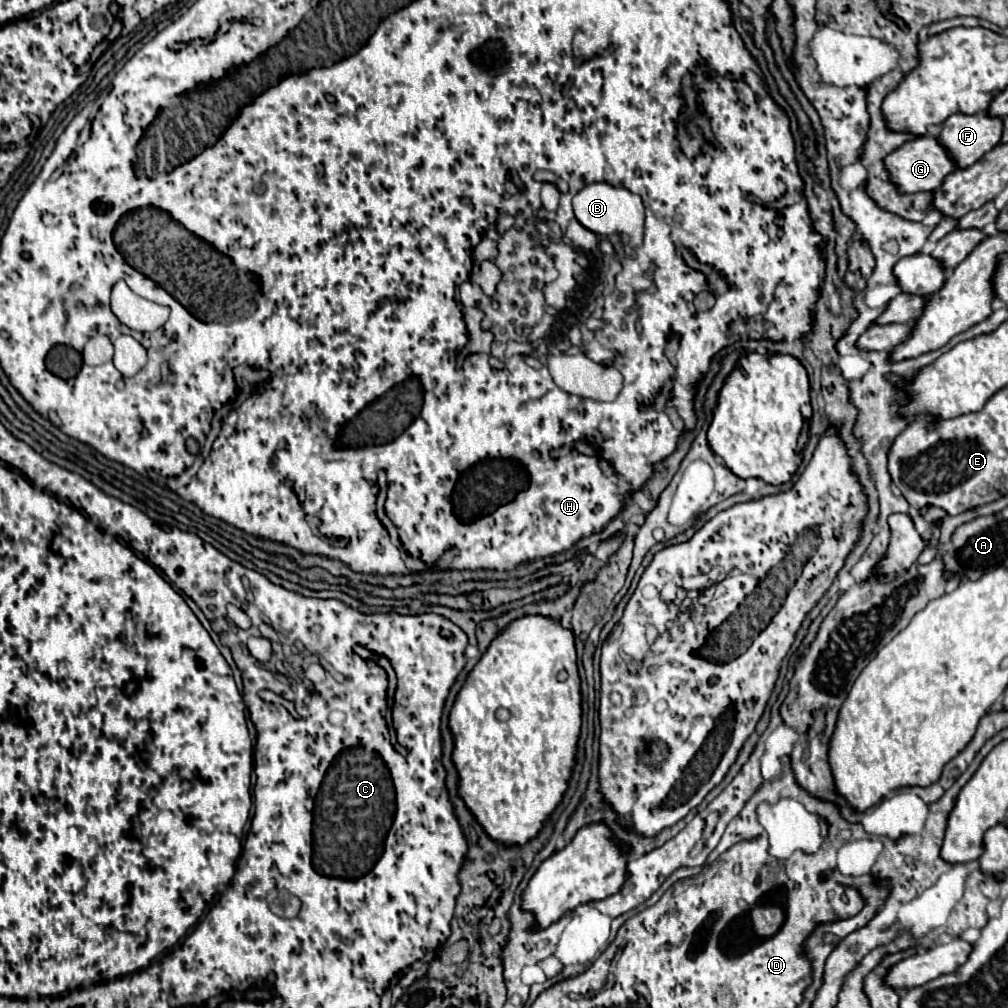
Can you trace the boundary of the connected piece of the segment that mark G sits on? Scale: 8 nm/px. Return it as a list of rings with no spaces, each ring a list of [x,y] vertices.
[[[918,137],[906,141],[900,149],[894,149],[884,159],[884,167],[888,171],[888,179],[892,181],[892,185],[896,185],[898,193],[918,193],[938,189],[946,179],[946,175],[956,169],[956,163],[948,157],[948,153],[936,141],[936,137]]]

